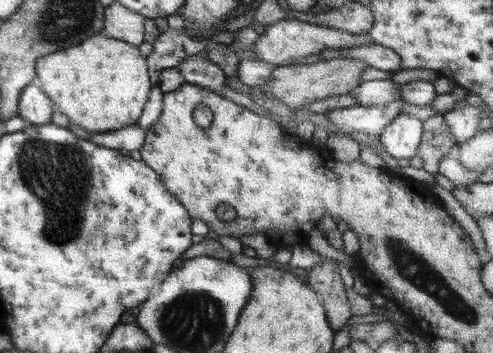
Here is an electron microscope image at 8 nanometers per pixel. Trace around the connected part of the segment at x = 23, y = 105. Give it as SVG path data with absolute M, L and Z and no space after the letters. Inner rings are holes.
M36 82L27 85L22 90L18 101L18 115L26 122L34 125L46 125L52 121L52 114L56 111L53 101L42 91Z

